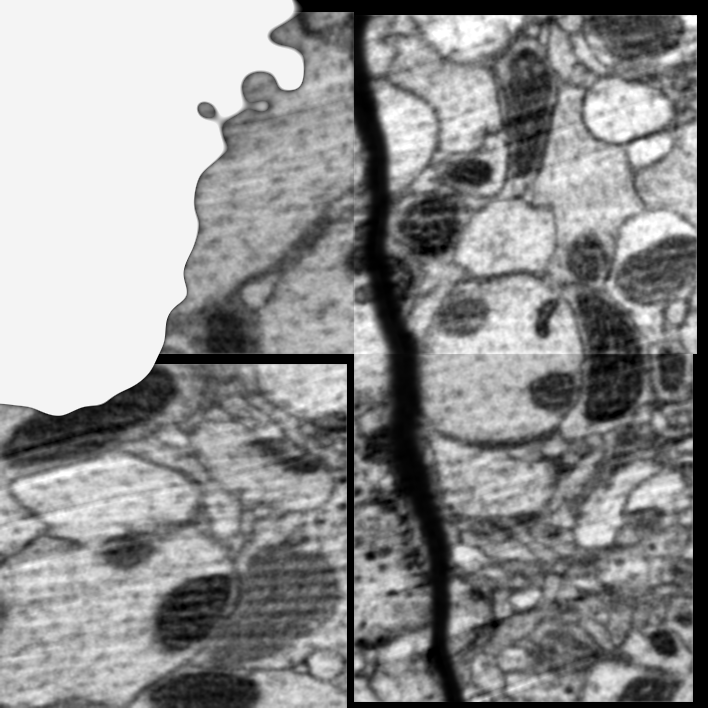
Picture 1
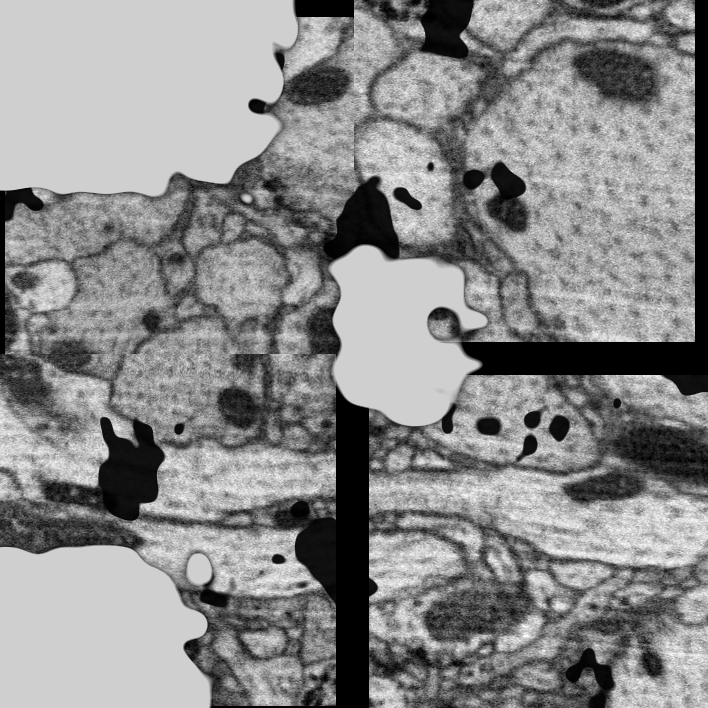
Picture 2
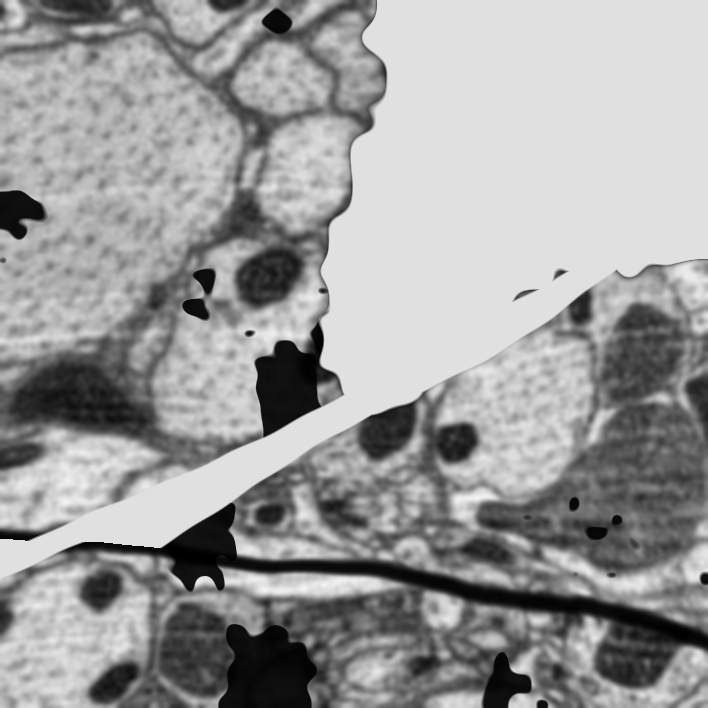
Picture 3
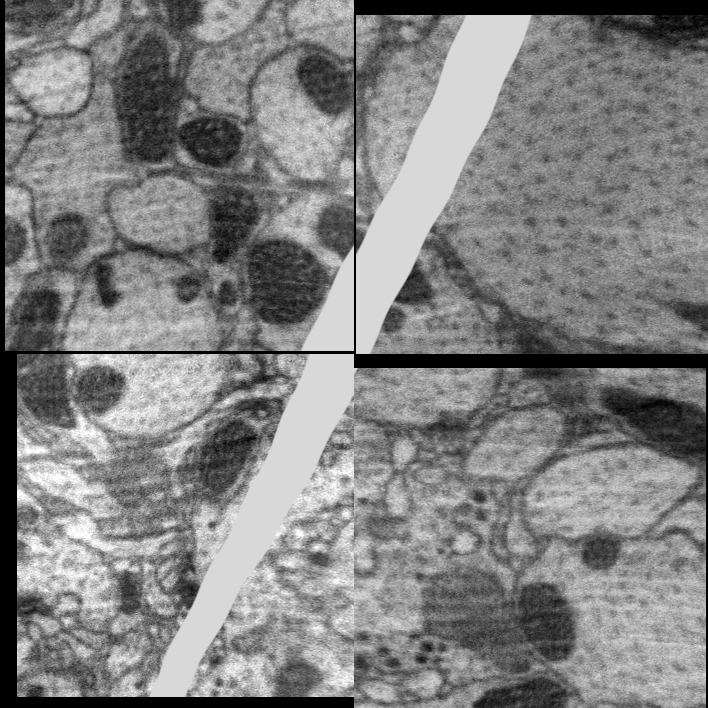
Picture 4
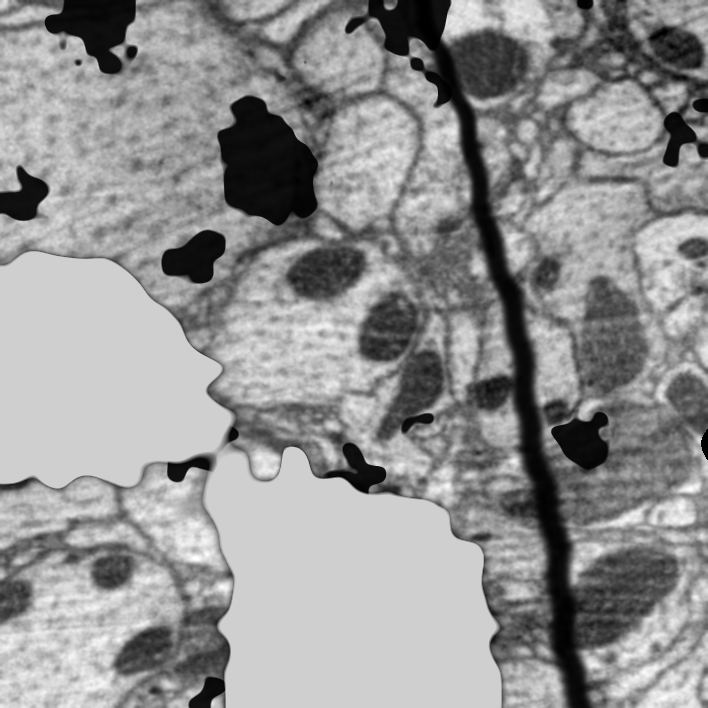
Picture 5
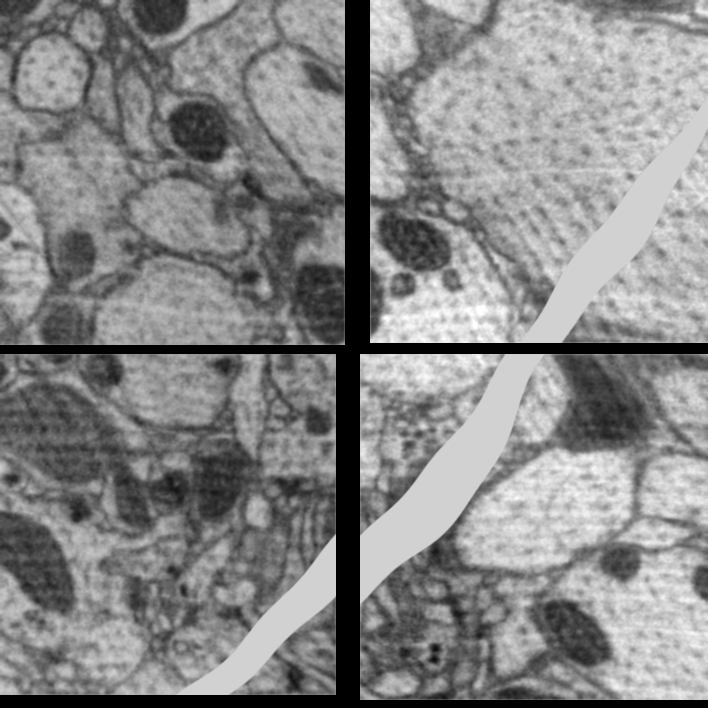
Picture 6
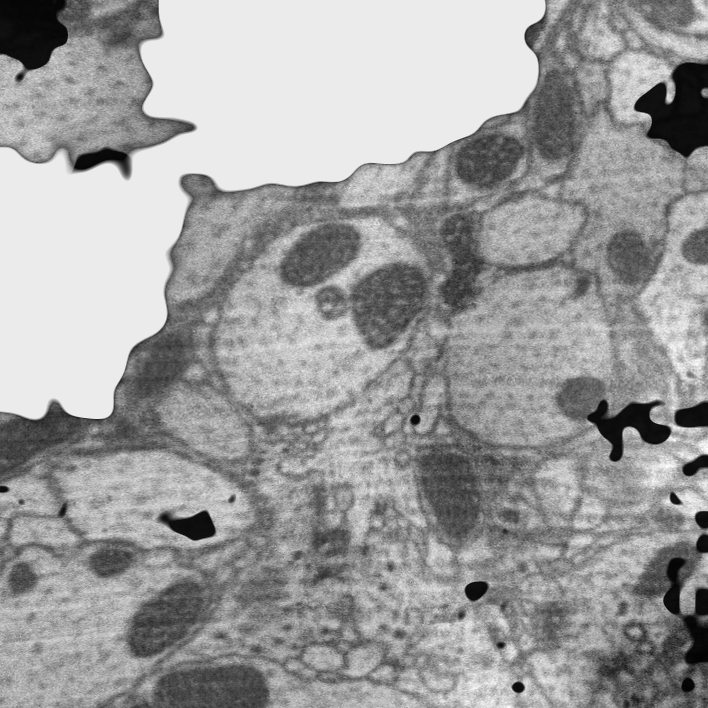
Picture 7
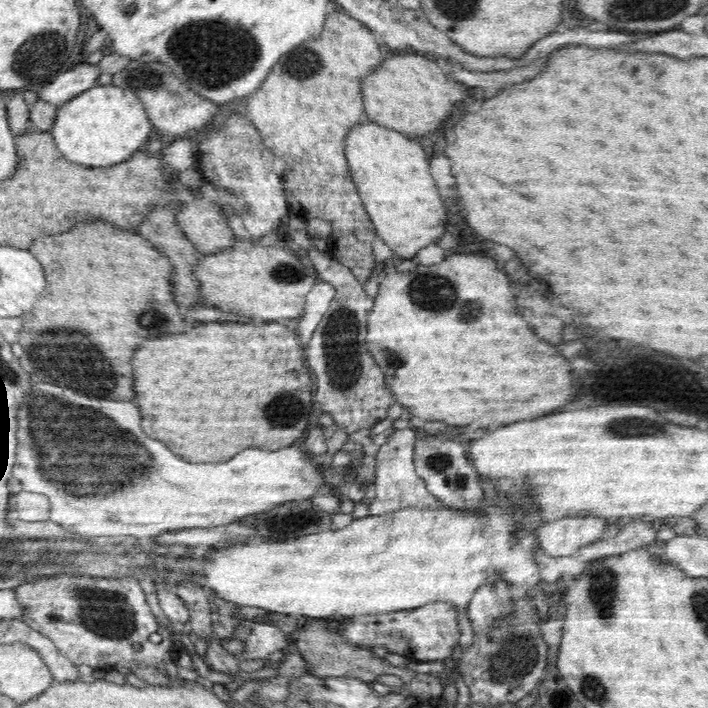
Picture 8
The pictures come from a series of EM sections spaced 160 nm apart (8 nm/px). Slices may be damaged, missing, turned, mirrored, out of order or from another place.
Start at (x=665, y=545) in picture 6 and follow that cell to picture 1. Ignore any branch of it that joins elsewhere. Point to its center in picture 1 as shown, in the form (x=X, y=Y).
(x=9, y=529)

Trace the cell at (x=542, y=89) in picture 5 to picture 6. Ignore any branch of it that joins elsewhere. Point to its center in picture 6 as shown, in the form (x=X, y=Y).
(x=88, y=27)

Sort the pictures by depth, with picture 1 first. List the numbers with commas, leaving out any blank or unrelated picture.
1, 4, 7, 6, 5, 3, 8, 2

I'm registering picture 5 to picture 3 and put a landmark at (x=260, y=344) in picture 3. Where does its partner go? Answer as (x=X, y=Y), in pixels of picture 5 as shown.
(x=306, y=333)

